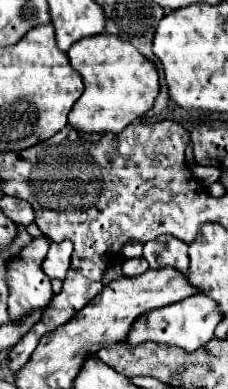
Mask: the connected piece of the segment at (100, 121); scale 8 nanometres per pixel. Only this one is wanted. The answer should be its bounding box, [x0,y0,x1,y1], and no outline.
[68,34,160,134]

